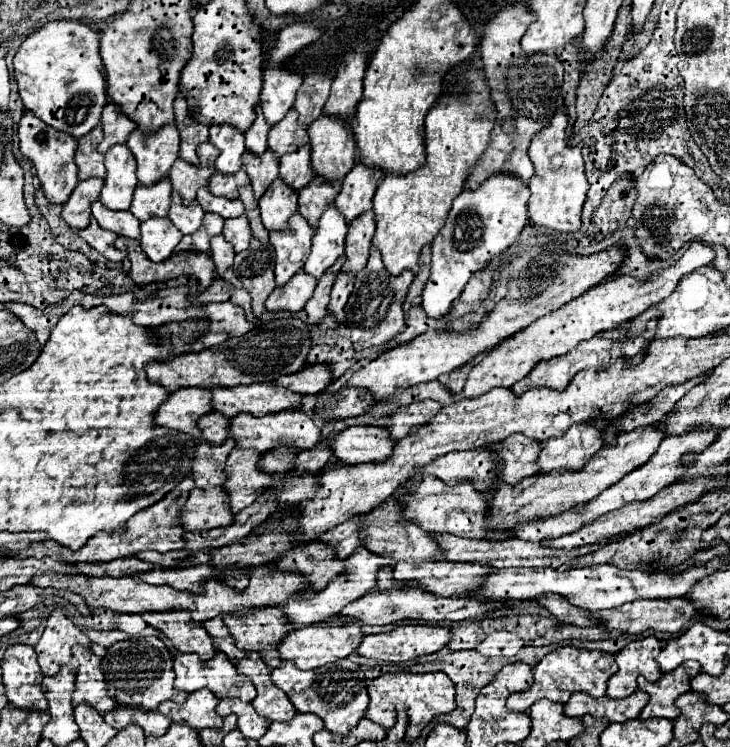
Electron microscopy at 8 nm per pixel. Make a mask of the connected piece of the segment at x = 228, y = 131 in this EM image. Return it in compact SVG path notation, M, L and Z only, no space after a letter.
M216 125L210 127L210 143L220 151L216 157L216 171L224 175L234 175L242 169L242 153L246 151L244 147L244 135L230 127L230 125Z

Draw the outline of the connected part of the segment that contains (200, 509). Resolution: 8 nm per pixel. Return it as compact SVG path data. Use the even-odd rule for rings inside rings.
M222 485L192 489L180 511L182 529L202 533L214 527L230 525L234 515L228 511L226 501L222 499L222 491L224 491Z

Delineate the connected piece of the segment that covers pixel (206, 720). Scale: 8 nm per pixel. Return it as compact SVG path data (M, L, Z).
M200 689L196 693L190 693L182 705L174 701L160 703L158 711L170 717L174 723L186 723L188 727L200 731L206 727L222 727L222 717L216 713L216 705L218 699L208 689Z

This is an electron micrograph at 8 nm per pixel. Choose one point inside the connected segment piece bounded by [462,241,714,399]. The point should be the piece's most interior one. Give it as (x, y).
(616, 300)

